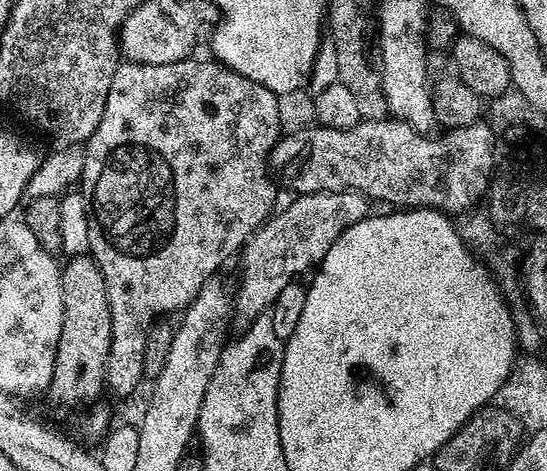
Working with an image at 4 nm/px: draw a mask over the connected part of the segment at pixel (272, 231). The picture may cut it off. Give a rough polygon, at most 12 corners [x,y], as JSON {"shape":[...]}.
{"shape":[[358,192],[297,195],[244,245],[234,304],[259,317],[350,226]]}

